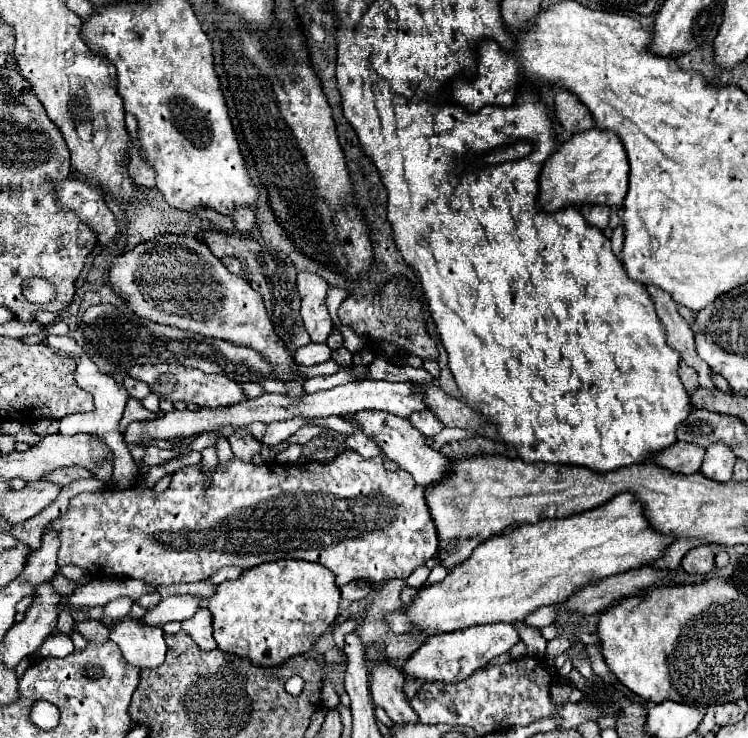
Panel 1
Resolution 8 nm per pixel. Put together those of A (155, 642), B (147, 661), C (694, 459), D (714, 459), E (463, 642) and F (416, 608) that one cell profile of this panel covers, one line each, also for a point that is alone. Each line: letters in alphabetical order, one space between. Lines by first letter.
A B
C
D
E
F

